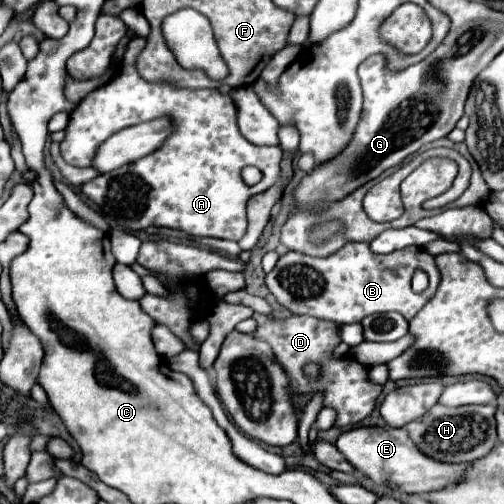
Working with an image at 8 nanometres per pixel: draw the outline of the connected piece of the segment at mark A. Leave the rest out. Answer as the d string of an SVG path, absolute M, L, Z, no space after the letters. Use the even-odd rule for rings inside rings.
M134 37L130 41L126 53L124 53L120 75L114 81L94 89L88 97L84 97L78 103L78 107L70 115L70 121L66 127L66 137L60 145L62 157L70 165L90 167L98 147L110 135L114 135L116 131L130 127L134 123L150 121L150 119L162 117L166 113L174 119L176 129L168 137L168 141L162 145L162 149L150 153L148 157L134 161L132 165L120 167L114 173L104 173L104 175L100 175L88 183L84 183L80 187L82 193L90 201L94 201L106 215L116 219L116 223L126 231L142 231L142 229L148 229L150 225L156 225L156 227L182 229L190 235L200 235L200 237L218 237L218 239L240 241L246 233L246 227L248 227L248 221L246 221L248 199L252 195L264 193L266 189L270 189L278 181L282 149L280 147L250 145L250 141L246 141L242 137L242 133L238 131L238 125L236 125L236 105L234 105L230 95L222 95L216 89L176 89L172 85L144 81L136 71L136 59L138 59L140 51L144 49L144 45L146 45L146 39ZM246 165L258 167L264 175L264 179L254 187L248 187L240 177L240 171Z

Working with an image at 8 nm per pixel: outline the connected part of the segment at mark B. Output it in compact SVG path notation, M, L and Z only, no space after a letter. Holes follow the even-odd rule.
M346 243L338 253L326 259L288 251L266 275L270 293L294 315L310 315L334 323L358 323L366 315L388 311L396 311L406 321L410 321L430 301L432 293L438 287L438 281L440 273L434 265L434 257L422 247L412 245L388 255L378 255L370 249L368 243ZM416 269L422 269L430 277L428 289L420 295L410 287L410 279Z

